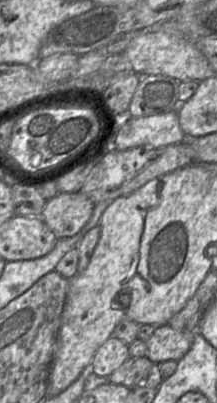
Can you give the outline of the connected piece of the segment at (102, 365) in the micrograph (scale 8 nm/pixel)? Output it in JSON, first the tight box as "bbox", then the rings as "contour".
{"bbox":[91,336,129,377],"contour":[[[112,336],[95,352],[91,361],[91,371],[98,376],[109,377],[129,358],[129,345]]]}

